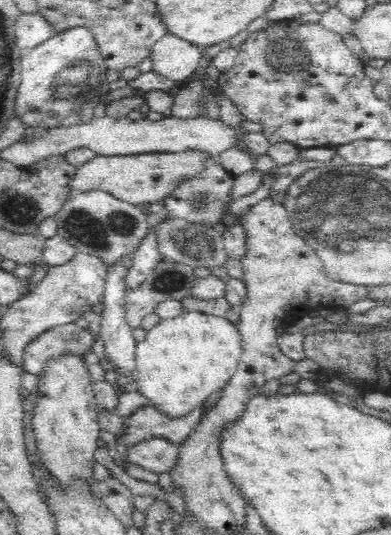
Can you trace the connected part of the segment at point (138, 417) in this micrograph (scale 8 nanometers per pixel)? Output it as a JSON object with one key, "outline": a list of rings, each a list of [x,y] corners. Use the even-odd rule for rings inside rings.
{"outline":[[[149,405],[140,408],[126,420],[128,433],[117,438],[117,441],[131,445],[159,437],[179,446],[197,428],[207,411],[202,405],[189,414],[171,416],[154,405]]]}

